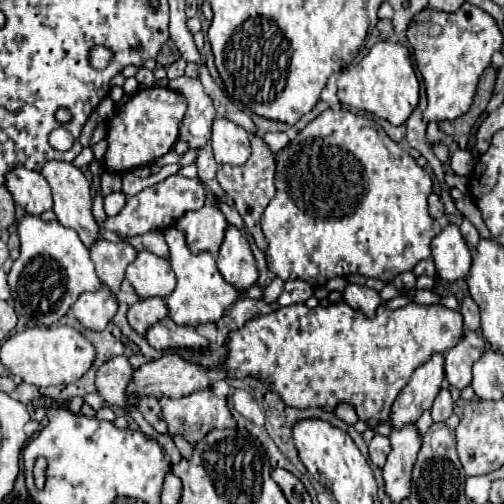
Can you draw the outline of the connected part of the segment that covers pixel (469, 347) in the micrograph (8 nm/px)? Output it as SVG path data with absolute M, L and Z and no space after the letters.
M465 331L465 337L445 353L445 379L457 389L471 383L471 367L483 355L487 343L475 331Z

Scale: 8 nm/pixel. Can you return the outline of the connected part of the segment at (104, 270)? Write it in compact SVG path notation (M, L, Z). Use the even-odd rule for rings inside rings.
M99 239L91 249L91 259L95 263L97 275L101 283L113 293L119 293L119 285L125 277L127 265L137 257L137 249L125 241L109 243L105 239Z

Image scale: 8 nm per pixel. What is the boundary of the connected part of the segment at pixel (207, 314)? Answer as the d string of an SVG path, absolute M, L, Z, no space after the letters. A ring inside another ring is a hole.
M169 227L169 231L165 231L163 235L165 235L165 241L167 241L169 251L171 251L171 257L169 257L171 269L177 275L177 287L167 297L169 317L177 325L183 325L183 327L217 323L223 317L223 313L227 311L227 307L231 307L241 297L241 293L221 277L221 273L215 265L215 259L207 251L199 253L199 255L193 255L189 251L189 247L185 245L185 235L181 235L179 229Z

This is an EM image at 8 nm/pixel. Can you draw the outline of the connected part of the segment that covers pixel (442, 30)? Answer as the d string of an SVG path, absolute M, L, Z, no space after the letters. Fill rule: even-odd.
M465 3L453 13L433 9L417 13L407 27L407 41L427 89L427 109L423 119L429 123L451 121L467 113L481 73L491 65L493 53L503 47L503 33L487 11Z

